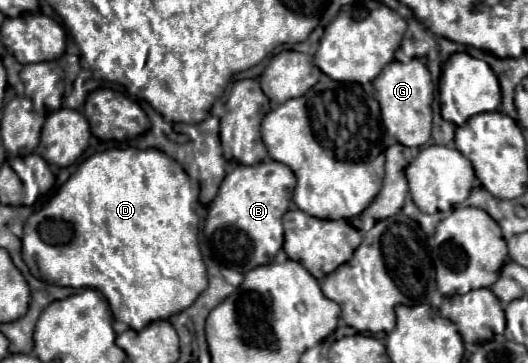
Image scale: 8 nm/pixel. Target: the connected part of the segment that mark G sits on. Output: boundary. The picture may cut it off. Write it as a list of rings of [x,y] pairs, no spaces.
[[[412,59],[408,63],[392,61],[390,65],[386,65],[386,69],[374,79],[374,97],[380,103],[382,121],[390,137],[394,137],[398,143],[406,147],[420,147],[430,141],[430,129],[432,129],[430,105],[434,99],[434,87],[430,71],[422,61],[418,59]]]

